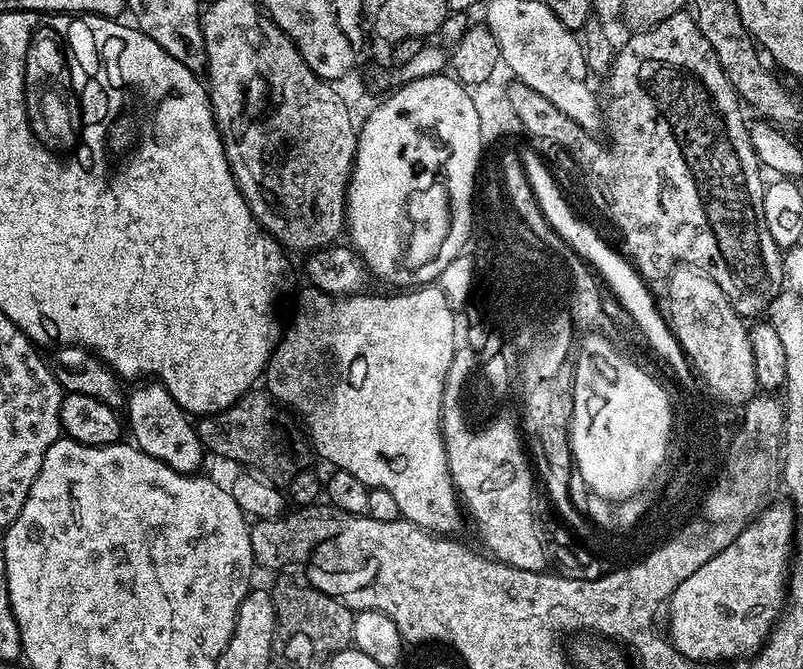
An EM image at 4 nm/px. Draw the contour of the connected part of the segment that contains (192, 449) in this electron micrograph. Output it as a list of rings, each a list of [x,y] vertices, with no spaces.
[[[146,380],[139,384],[142,385],[132,392],[130,390],[126,398],[126,424],[127,427],[128,424],[130,426],[133,443],[144,453],[158,458],[164,465],[179,473],[197,473],[206,452],[187,412],[174,402],[173,396],[159,381]]]

